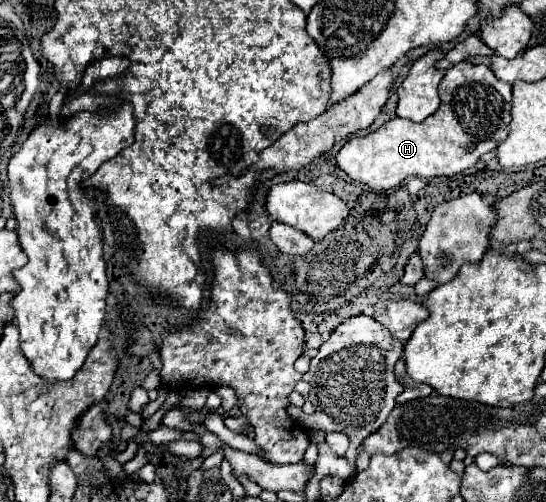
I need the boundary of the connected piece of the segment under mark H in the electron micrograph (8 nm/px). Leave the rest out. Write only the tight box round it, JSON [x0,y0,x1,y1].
[336,61,512,191]

